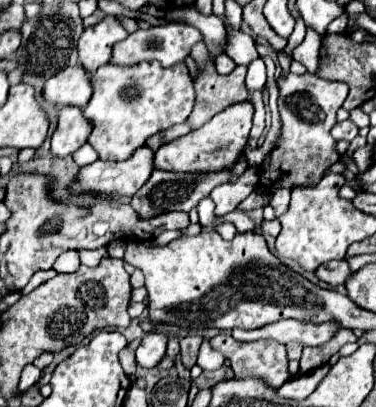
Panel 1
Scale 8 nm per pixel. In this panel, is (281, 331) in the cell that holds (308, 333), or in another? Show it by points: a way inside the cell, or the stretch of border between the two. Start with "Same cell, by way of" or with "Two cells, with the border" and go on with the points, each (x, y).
Same cell, by way of (295, 334)

